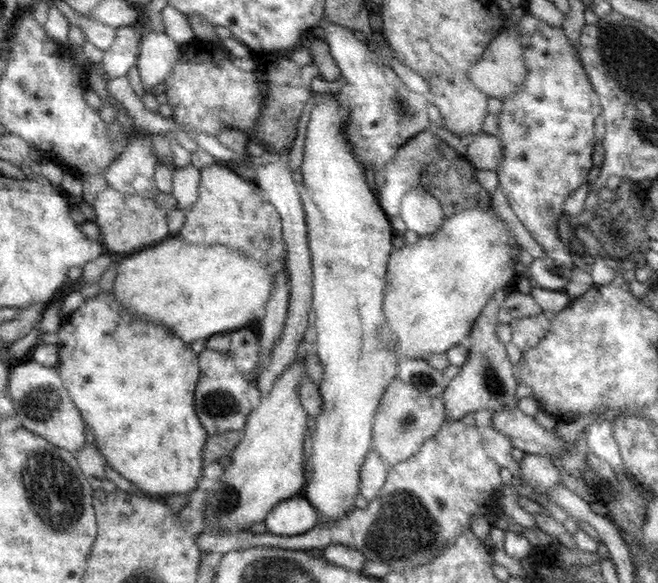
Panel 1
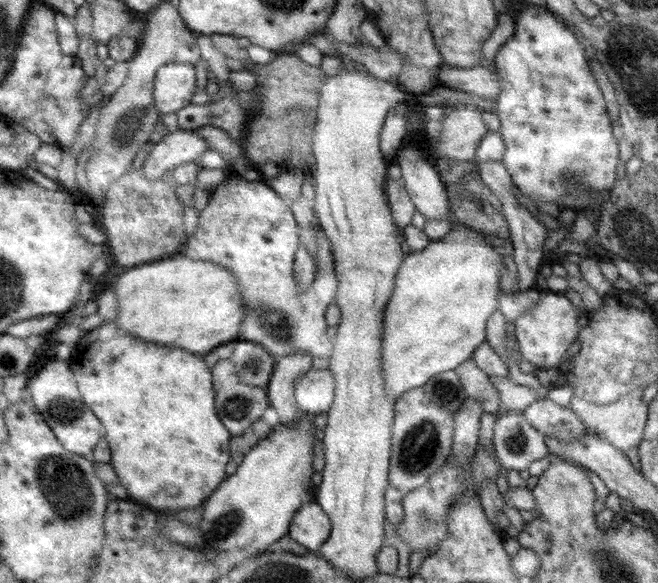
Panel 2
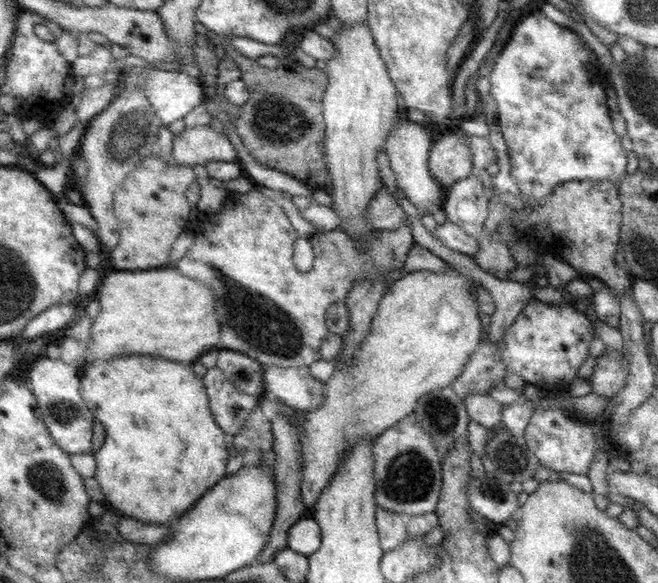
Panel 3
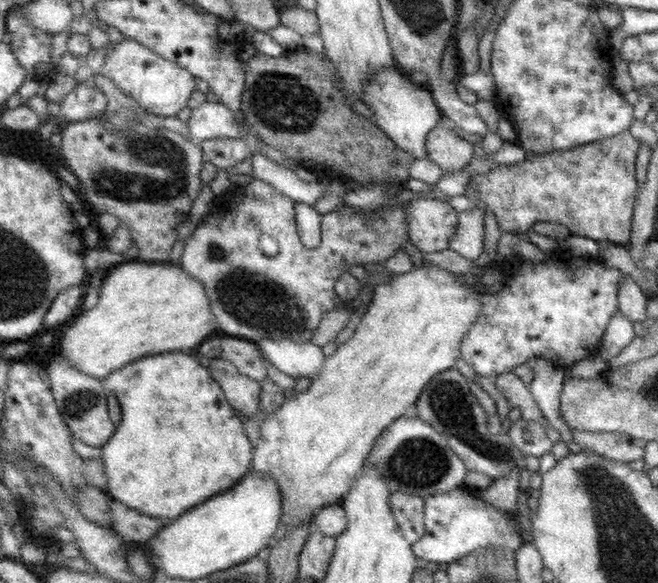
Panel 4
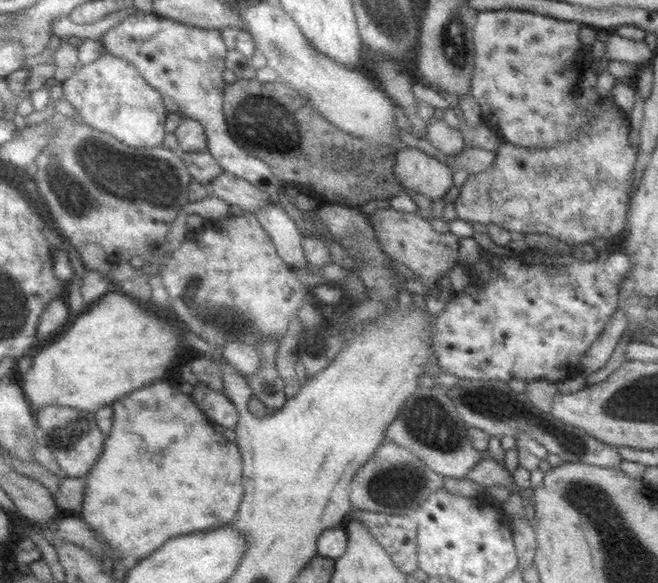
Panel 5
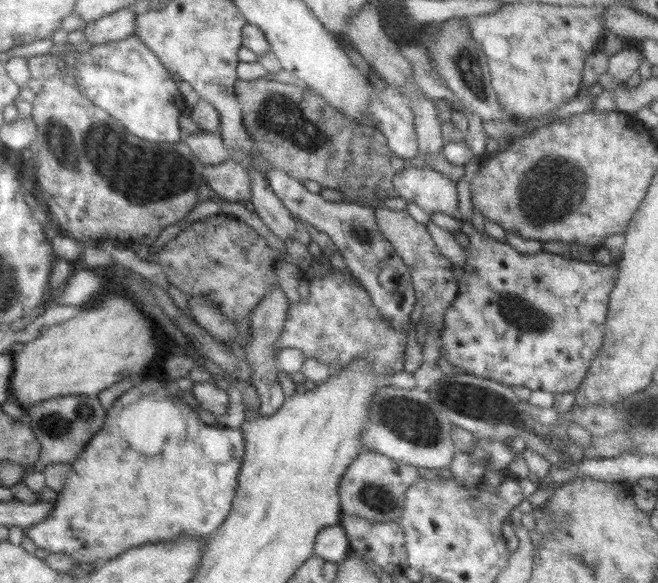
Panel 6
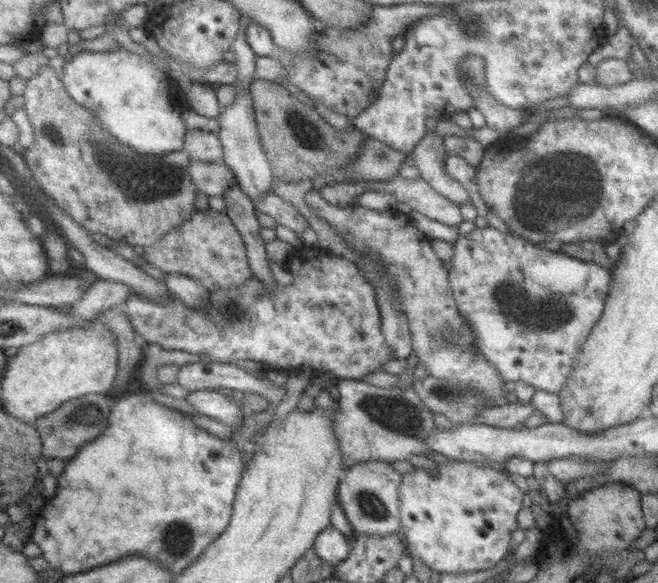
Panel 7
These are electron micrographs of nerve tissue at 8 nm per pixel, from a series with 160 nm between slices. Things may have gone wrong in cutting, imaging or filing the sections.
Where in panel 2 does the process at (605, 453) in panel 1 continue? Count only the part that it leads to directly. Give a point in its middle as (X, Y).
(623, 424)

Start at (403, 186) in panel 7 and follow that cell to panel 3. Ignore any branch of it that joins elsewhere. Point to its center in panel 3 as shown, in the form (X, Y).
(451, 160)

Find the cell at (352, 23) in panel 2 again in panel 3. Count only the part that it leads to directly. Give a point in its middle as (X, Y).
(350, 6)

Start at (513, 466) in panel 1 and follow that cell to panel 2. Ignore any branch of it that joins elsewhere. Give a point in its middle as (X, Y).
(518, 444)

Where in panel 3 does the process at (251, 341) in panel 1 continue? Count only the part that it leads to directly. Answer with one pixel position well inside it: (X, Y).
(248, 375)

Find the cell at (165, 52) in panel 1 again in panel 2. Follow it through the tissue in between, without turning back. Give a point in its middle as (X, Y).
(175, 84)

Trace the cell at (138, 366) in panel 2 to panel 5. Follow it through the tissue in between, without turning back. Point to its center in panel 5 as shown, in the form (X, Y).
(165, 473)

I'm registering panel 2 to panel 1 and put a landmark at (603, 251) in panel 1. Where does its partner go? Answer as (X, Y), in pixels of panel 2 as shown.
(621, 252)

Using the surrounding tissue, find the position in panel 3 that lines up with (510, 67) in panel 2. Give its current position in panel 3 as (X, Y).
(516, 79)

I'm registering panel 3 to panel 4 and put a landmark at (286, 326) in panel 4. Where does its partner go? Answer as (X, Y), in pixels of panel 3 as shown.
(271, 345)

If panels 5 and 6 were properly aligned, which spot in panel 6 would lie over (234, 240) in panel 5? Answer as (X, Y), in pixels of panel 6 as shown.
(239, 232)

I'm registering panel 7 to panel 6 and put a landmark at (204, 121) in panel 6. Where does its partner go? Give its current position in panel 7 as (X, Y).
(204, 121)

